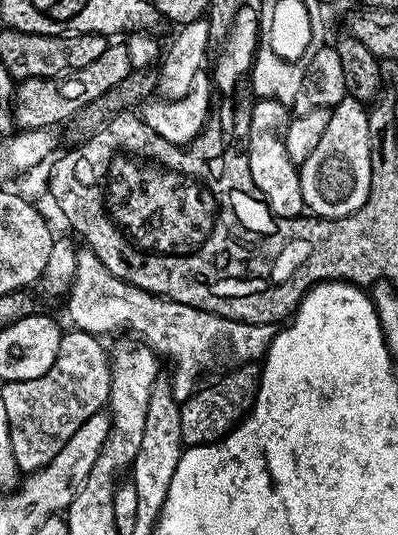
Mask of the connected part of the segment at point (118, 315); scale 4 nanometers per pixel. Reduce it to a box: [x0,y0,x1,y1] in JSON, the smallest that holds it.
[67,249,227,400]

